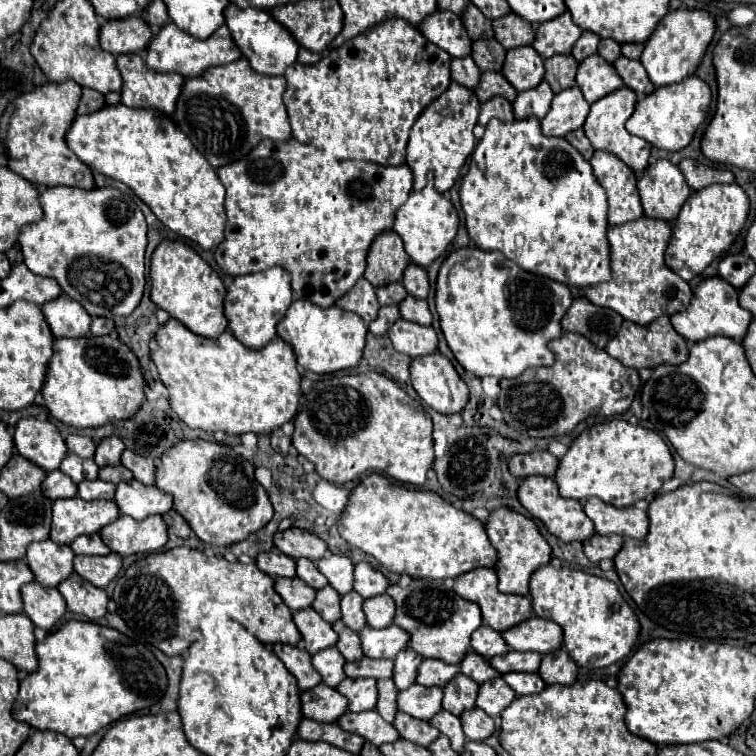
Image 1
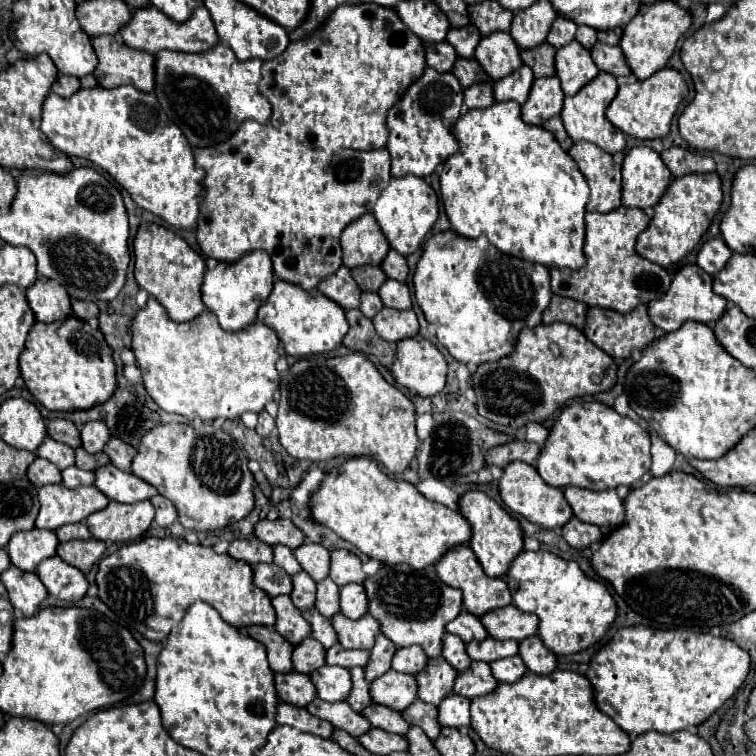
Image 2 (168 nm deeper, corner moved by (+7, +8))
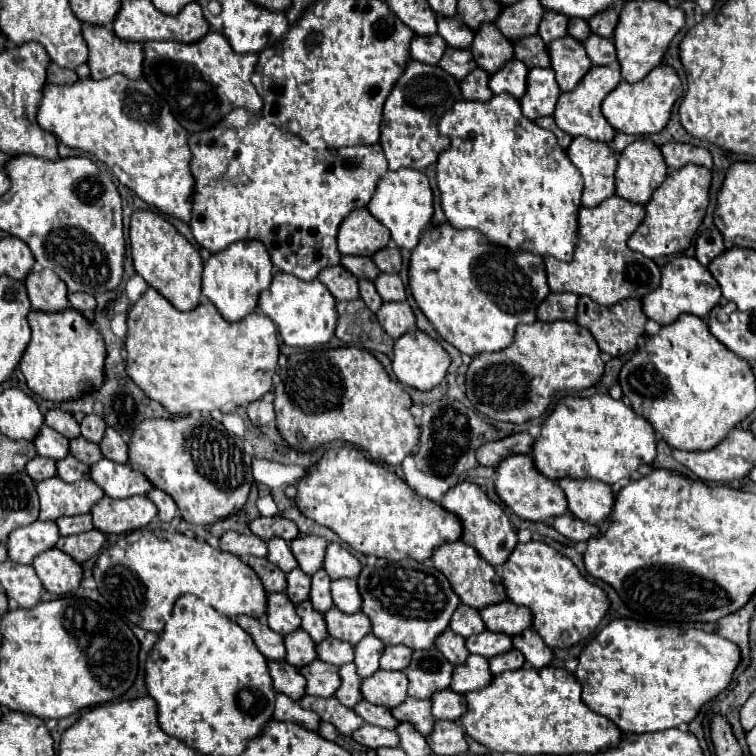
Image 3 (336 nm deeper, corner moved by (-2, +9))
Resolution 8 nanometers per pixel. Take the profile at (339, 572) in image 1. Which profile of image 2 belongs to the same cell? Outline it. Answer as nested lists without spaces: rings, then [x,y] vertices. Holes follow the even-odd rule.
[[[304,543],[294,553],[302,569],[314,577],[314,581],[322,581],[330,575],[330,551],[326,547],[318,543]]]

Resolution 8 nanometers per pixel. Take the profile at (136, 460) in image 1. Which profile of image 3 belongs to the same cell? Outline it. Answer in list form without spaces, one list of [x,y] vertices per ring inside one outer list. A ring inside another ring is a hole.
[[[111,428],[105,430],[103,440],[99,442],[99,448],[105,458],[119,462],[119,464],[127,462],[127,444],[123,442],[123,438],[115,430],[111,430]]]

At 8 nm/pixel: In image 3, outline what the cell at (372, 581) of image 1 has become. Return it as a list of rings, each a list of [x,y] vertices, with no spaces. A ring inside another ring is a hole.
[[[329,542],[327,550],[325,550],[323,570],[329,574],[331,580],[335,580],[335,578],[357,578],[361,564],[349,550],[345,550],[343,546],[339,546],[335,542]]]

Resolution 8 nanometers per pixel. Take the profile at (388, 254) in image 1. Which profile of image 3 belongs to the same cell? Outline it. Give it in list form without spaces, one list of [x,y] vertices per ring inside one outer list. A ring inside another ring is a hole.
[[[357,208],[347,214],[337,232],[337,246],[345,256],[371,256],[375,250],[387,246],[389,240],[387,228],[367,208]]]

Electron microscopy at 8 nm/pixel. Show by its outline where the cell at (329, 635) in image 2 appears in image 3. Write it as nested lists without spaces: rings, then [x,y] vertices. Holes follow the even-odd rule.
[[[309,600],[297,604],[297,614],[301,616],[301,630],[305,630],[315,642],[327,636],[327,626],[323,622],[323,616],[317,610],[313,610]]]

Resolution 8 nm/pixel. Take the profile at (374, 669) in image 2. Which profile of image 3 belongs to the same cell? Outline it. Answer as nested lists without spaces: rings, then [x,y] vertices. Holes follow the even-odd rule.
[[[367,634],[367,638],[361,638],[353,650],[357,674],[361,678],[369,678],[379,668],[379,654],[383,652],[383,642],[379,642],[379,638],[375,638],[373,634]]]

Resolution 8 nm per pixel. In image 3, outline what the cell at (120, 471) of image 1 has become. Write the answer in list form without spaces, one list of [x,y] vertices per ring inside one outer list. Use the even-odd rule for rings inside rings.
[[[77,436],[77,438],[69,440],[69,452],[71,452],[71,456],[75,456],[77,460],[81,460],[81,462],[85,462],[89,466],[103,458],[99,454],[99,446],[93,444],[93,442],[87,442],[83,436]]]

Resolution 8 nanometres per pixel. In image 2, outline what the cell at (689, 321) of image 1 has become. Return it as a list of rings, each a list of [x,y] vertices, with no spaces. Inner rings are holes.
[[[684,265],[674,275],[666,295],[654,303],[648,303],[648,311],[650,311],[652,323],[662,331],[670,333],[670,331],[678,331],[686,321],[700,321],[700,323],[712,325],[724,315],[726,305],[728,301],[712,291],[712,277],[706,271],[702,271],[698,265]]]

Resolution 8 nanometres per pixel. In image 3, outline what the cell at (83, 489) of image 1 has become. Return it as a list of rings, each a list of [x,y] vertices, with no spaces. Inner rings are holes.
[[[65,456],[63,460],[57,460],[57,476],[65,482],[77,482],[89,478],[89,466],[79,462],[73,456]]]

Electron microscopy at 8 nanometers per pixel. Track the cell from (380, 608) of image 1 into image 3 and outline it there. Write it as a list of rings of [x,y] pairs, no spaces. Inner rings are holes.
[[[339,578],[331,582],[331,598],[333,604],[351,614],[359,610],[359,590],[355,586],[355,578]]]

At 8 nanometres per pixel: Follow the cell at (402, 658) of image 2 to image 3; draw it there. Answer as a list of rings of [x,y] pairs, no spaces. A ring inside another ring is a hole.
[[[385,646],[381,660],[379,660],[379,668],[381,670],[403,670],[409,658],[411,658],[411,650],[407,650],[407,646]]]

